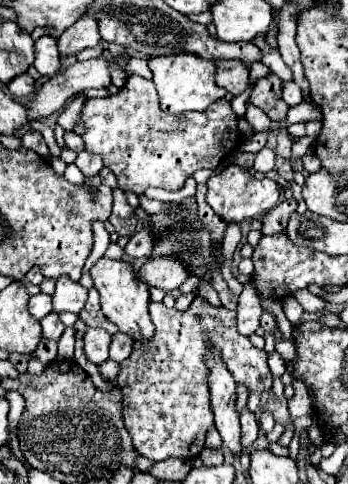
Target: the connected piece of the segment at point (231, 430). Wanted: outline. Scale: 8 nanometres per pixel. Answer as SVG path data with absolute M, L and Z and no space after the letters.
M211 350L207 354L207 366L211 370L209 388L211 388L211 404L215 406L215 428L219 430L223 444L239 456L243 452L241 446L241 426L239 426L239 414L235 412L235 380L229 374L227 368L223 368L223 362L219 360L217 352Z

